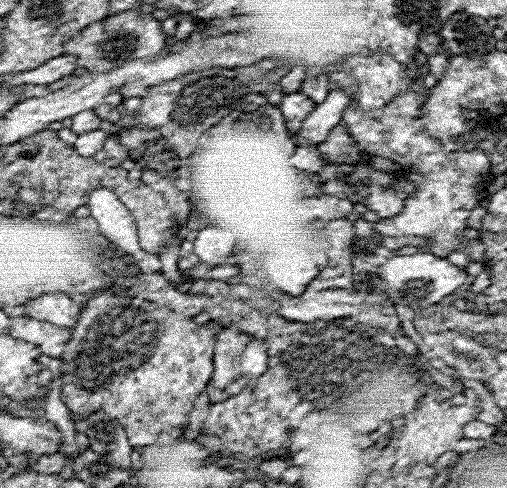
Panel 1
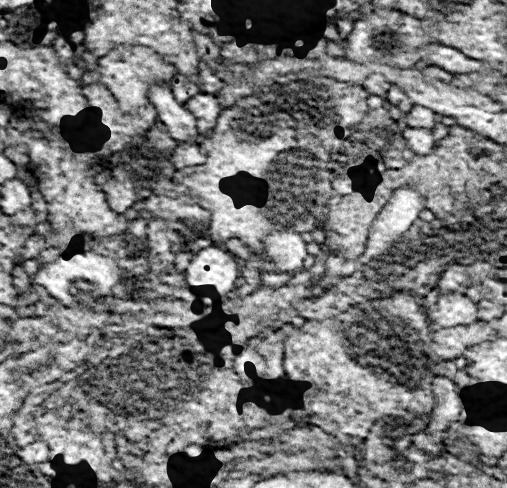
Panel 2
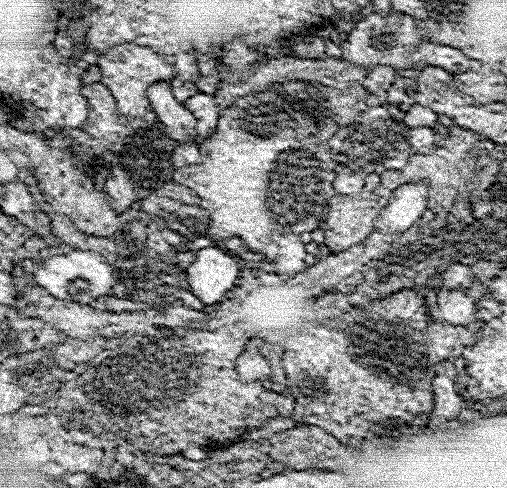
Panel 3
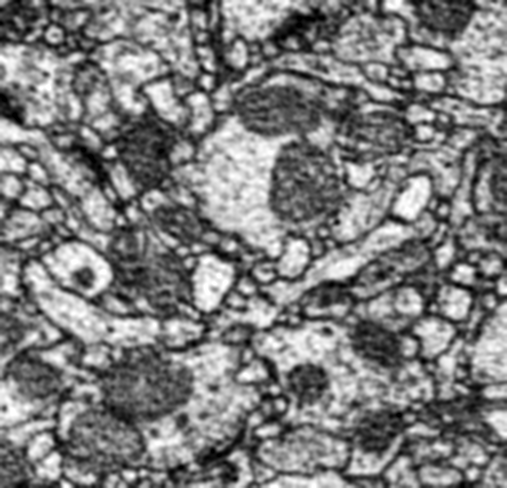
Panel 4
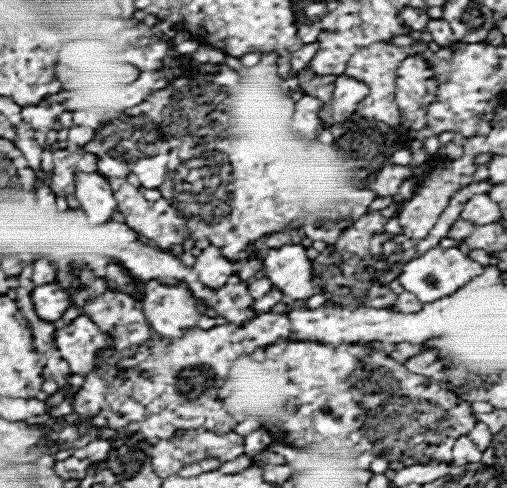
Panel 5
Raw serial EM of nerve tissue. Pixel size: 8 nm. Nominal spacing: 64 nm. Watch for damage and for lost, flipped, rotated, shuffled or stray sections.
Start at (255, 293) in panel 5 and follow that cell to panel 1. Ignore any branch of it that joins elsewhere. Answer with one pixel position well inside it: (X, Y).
(243, 260)

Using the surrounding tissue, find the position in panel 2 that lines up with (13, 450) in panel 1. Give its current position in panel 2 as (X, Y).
(492, 451)

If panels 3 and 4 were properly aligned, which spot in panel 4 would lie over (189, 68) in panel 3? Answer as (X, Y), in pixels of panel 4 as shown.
(190, 65)

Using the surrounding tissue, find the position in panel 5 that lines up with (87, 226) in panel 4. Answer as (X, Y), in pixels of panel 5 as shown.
(428, 232)

